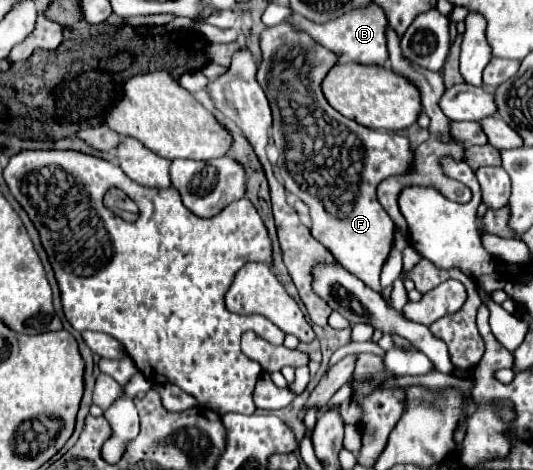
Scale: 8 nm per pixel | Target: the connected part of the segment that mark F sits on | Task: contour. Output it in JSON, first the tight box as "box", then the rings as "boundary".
{"box":[257,23,413,291],"boundary":[[[289,23],[267,27],[259,39],[261,45],[261,65],[257,71],[257,81],[263,87],[271,111],[273,111],[273,139],[279,149],[277,167],[283,177],[285,189],[295,193],[311,211],[311,235],[321,241],[339,263],[357,275],[367,287],[381,291],[379,275],[393,243],[395,223],[377,201],[377,185],[389,175],[397,175],[409,169],[413,151],[409,149],[407,137],[399,137],[387,131],[373,131],[359,123],[345,119],[331,111],[329,103],[321,95],[321,79],[327,75],[329,67],[337,63],[337,57],[315,43],[309,43],[305,33],[293,31]]]}

